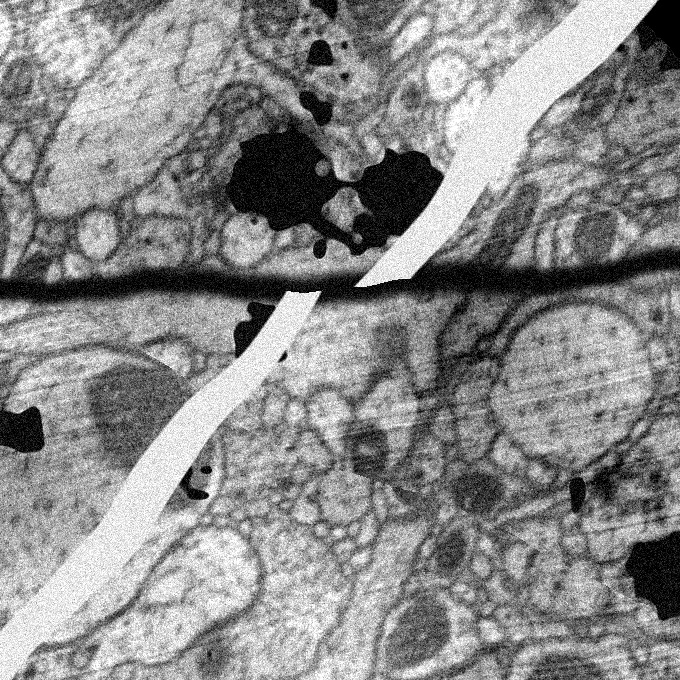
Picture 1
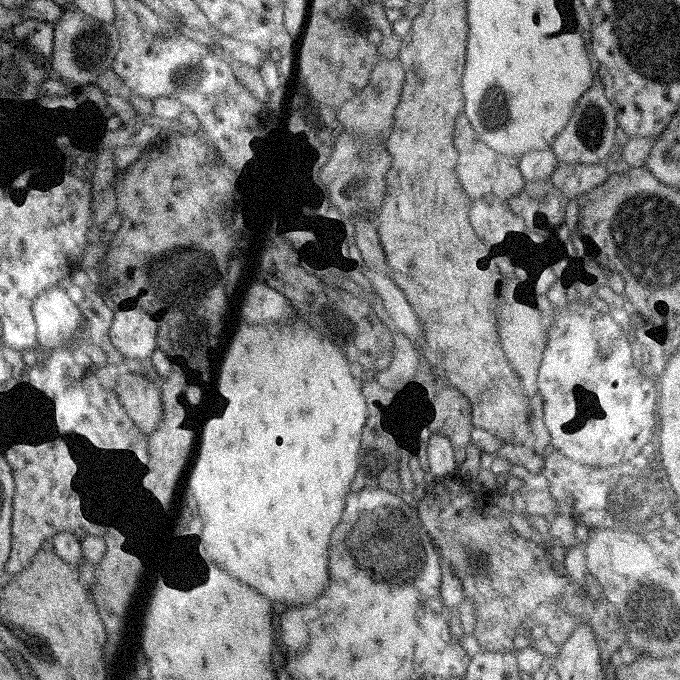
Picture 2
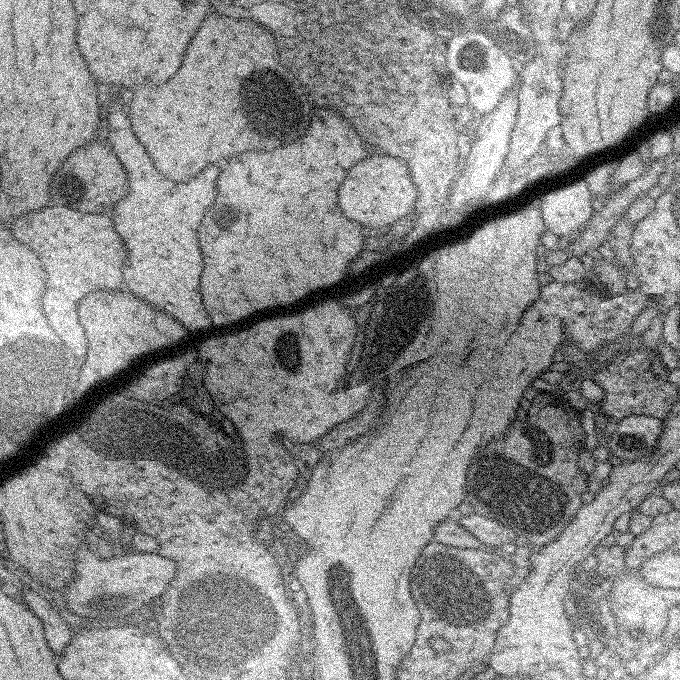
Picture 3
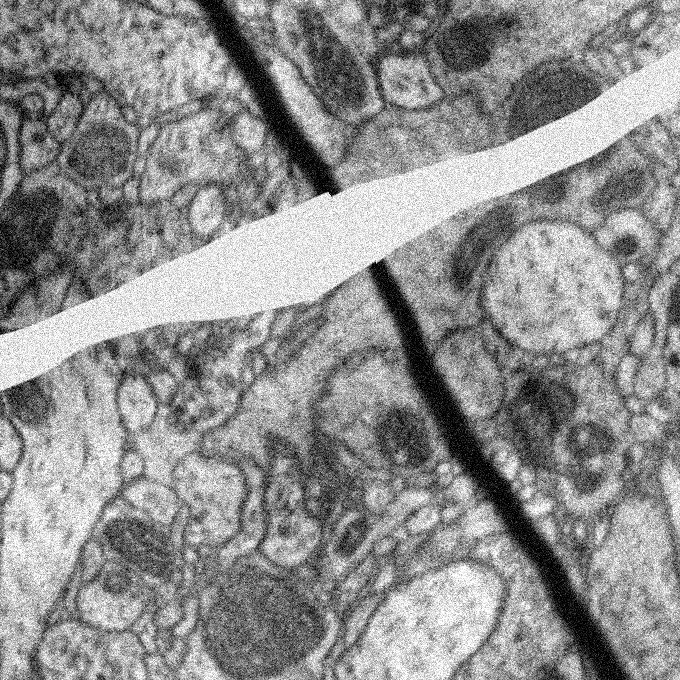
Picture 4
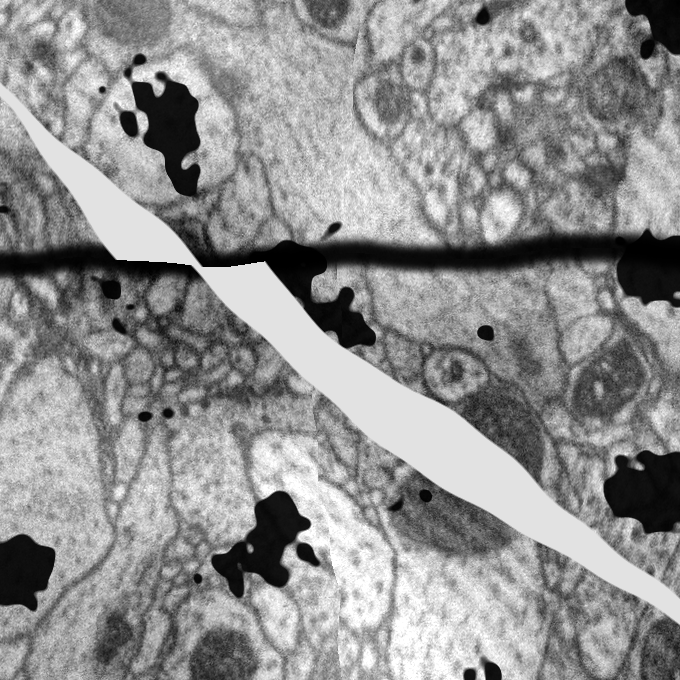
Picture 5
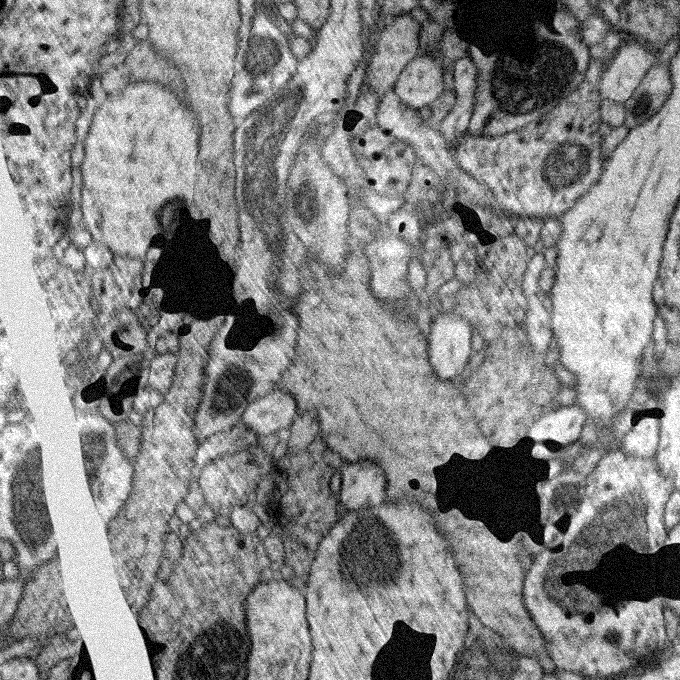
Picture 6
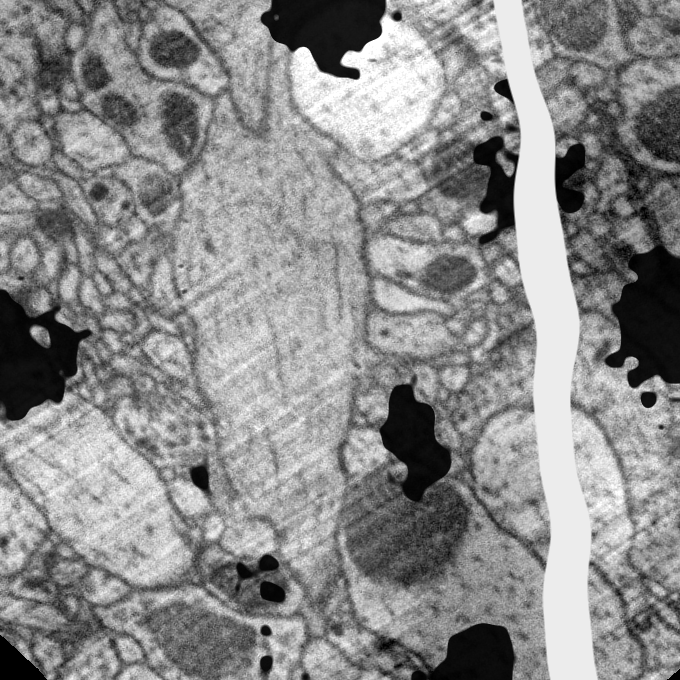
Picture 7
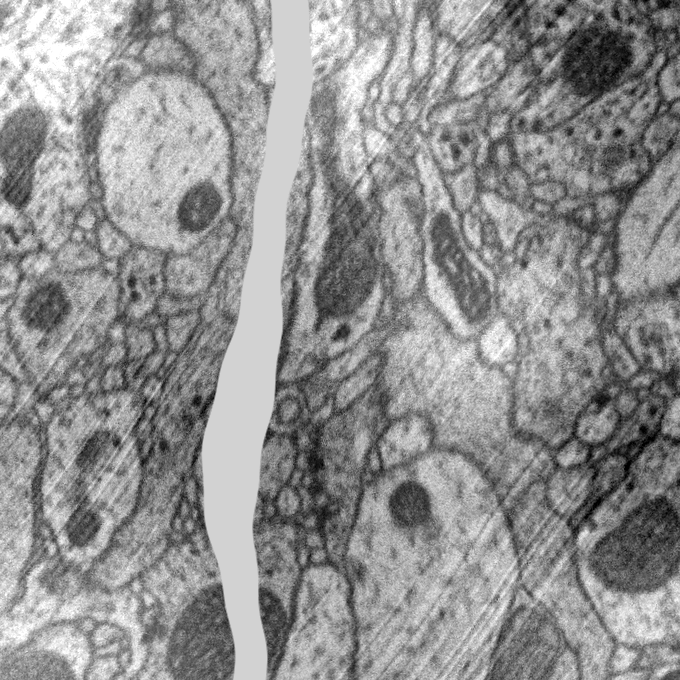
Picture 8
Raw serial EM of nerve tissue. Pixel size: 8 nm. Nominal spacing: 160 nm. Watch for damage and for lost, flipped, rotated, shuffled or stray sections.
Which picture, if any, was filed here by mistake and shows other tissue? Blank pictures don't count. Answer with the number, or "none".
3

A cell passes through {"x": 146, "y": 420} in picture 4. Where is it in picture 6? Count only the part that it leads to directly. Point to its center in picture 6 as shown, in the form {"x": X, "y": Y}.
{"x": 553, "y": 433}

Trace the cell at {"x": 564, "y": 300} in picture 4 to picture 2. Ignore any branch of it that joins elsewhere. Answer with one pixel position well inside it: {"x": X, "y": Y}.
{"x": 526, "y": 63}

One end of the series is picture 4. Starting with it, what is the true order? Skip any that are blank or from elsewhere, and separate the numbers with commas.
4, 5, 7, 1, 6, 8, 2

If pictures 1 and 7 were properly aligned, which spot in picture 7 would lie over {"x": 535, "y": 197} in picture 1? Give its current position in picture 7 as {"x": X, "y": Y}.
{"x": 119, "y": 102}

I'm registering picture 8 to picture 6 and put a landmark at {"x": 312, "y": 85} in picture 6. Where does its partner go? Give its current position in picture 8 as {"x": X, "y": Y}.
{"x": 365, "y": 57}

